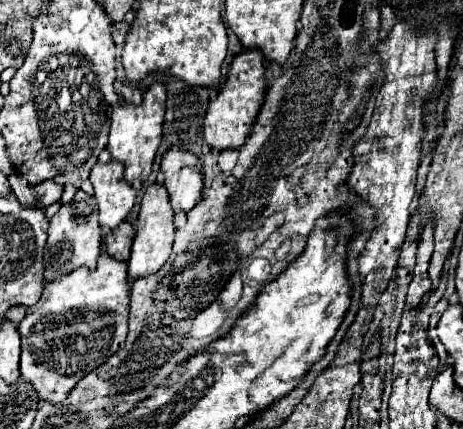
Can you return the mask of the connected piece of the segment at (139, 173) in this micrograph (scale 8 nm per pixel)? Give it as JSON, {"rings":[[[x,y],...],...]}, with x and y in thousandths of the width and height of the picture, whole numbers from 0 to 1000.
{"rings":[[[333,193],[307,228],[307,242],[263,242],[242,256],[238,275],[238,317],[229,350],[242,373],[268,382],[268,420],[285,429],[289,420],[311,424],[328,401],[328,378],[337,350],[350,326],[350,284],[354,284],[354,249],[359,259],[359,207],[348,193]]]}

